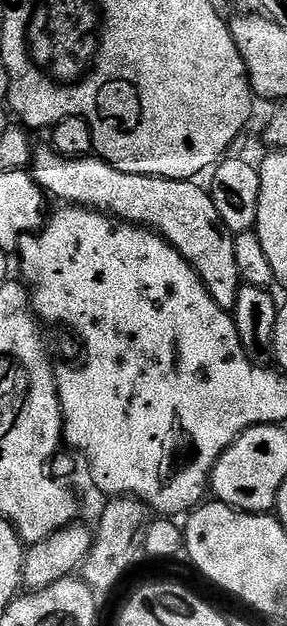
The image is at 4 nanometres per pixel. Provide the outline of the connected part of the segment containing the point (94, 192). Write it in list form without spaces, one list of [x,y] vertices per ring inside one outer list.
[[[45,144],[32,151],[31,173],[37,186],[51,199],[58,198],[61,204],[83,206],[86,210],[100,210],[120,221],[131,222],[135,226],[144,226],[161,235],[166,242],[170,242],[182,256],[192,264],[201,278],[201,283],[211,292],[215,304],[219,308],[232,311],[237,303],[237,297],[242,288],[241,273],[235,264],[235,237],[233,231],[223,224],[223,216],[219,216],[219,208],[215,208],[212,193],[205,190],[193,180],[184,178],[152,178],[119,172],[110,162],[96,156],[83,158],[68,158],[54,150],[52,145]]]

